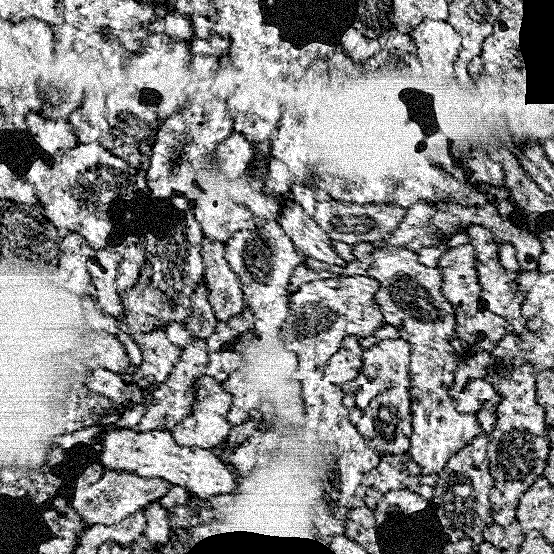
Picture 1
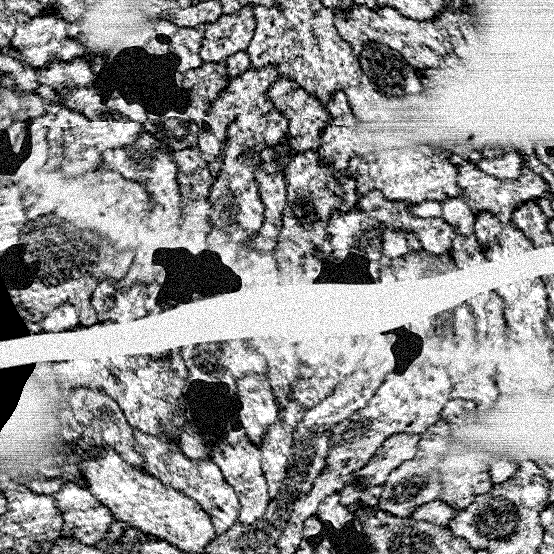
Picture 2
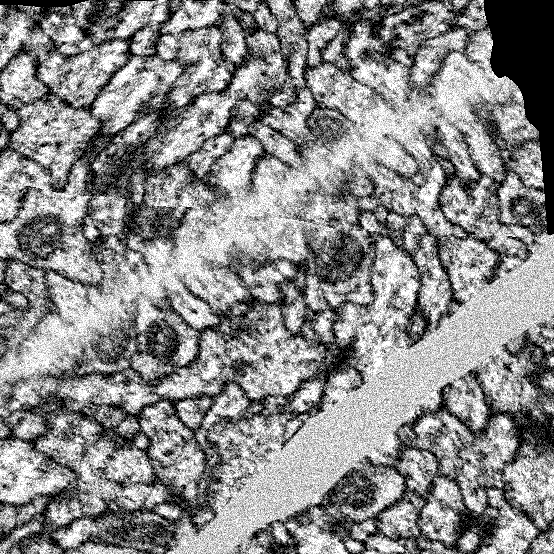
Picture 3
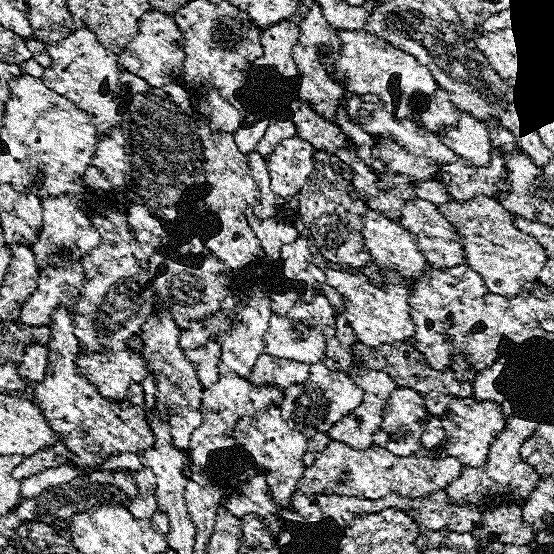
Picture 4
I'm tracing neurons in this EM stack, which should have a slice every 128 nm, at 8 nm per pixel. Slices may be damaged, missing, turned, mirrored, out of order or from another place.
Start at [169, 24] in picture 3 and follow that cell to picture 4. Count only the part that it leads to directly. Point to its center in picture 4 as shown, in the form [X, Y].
[266, 1]

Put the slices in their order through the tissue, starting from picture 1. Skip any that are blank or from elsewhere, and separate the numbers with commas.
1, 2, 3, 4

